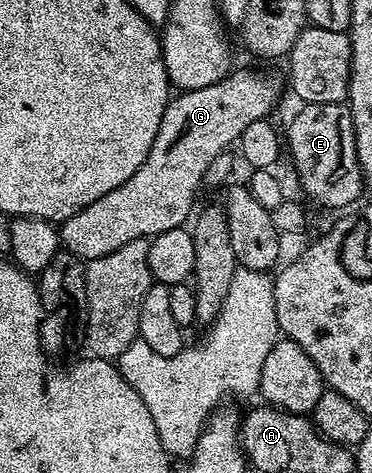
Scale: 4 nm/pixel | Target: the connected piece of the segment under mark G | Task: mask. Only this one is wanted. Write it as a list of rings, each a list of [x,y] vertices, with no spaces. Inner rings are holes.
[[[238,68],[231,69],[216,84],[208,84],[208,88],[175,93],[160,120],[160,132],[156,132],[156,140],[152,140],[152,148],[138,171],[127,182],[120,184],[120,188],[112,188],[112,192],[100,196],[100,200],[88,204],[61,223],[60,242],[65,253],[83,260],[99,258],[108,256],[108,252],[116,248],[124,248],[124,244],[132,244],[132,240],[149,240],[177,226],[185,227],[191,217],[190,209],[194,206],[194,193],[203,189],[202,177],[208,166],[216,156],[229,151],[237,143],[248,124],[256,124],[256,120],[261,118],[269,119],[277,102],[278,94],[264,75]]]

